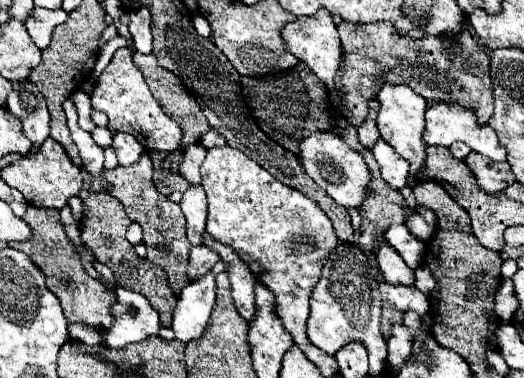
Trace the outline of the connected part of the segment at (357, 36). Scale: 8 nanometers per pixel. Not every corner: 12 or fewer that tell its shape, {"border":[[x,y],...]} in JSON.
{"border":[[337,24],[347,98],[405,84],[493,114],[489,54],[469,30],[411,38]]}

